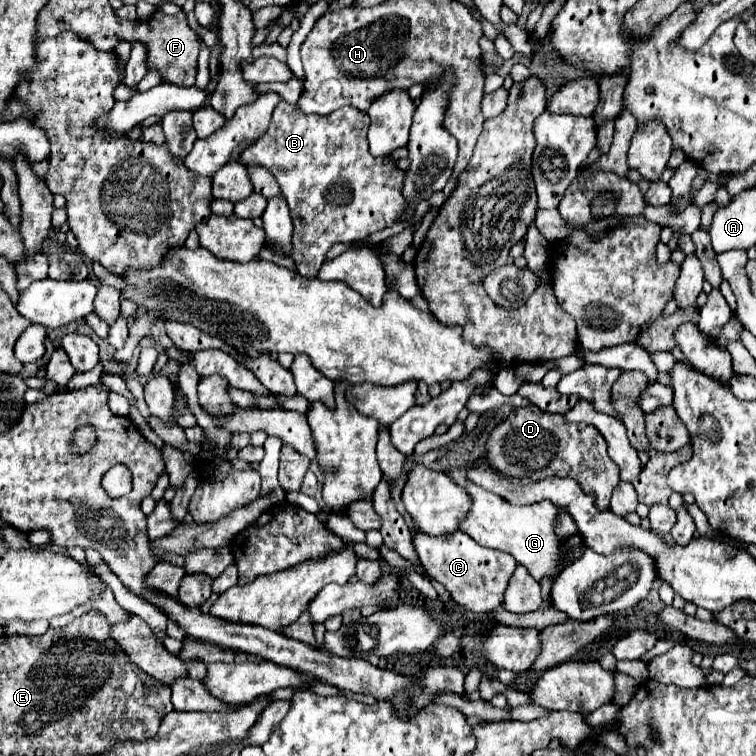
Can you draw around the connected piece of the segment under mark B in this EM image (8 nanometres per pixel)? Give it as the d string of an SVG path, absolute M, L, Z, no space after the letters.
M279 102L273 110L273 120L267 130L267 136L259 138L255 144L247 146L241 154L241 162L247 166L265 166L279 182L283 192L289 192L289 210L293 218L293 250L291 258L297 262L297 272L307 278L315 278L327 250L337 242L359 242L379 230L389 228L399 222L405 212L403 196L403 178L395 162L389 156L371 156L367 148L367 112L359 112L351 106L343 106L327 116L303 114L297 106Z

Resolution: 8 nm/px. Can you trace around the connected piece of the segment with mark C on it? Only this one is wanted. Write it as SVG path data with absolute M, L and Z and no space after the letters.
M457 530L451 536L427 536L425 532L417 532L413 536L413 546L419 554L421 564L425 566L427 574L439 580L455 602L465 606L473 612L491 612L503 604L503 592L507 582L517 566L513 556L507 552L495 552L491 548L483 548L471 540L465 532Z

